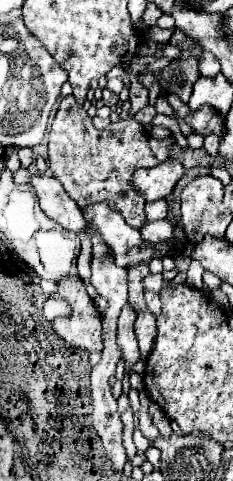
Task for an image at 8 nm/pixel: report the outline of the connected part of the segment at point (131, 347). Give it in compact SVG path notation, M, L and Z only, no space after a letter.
M126 304L120 312L120 318L118 318L116 340L121 350L121 358L128 370L132 370L134 364L140 360L138 340L136 340L136 334L134 334L134 320L136 320L136 312L130 308L130 304Z

